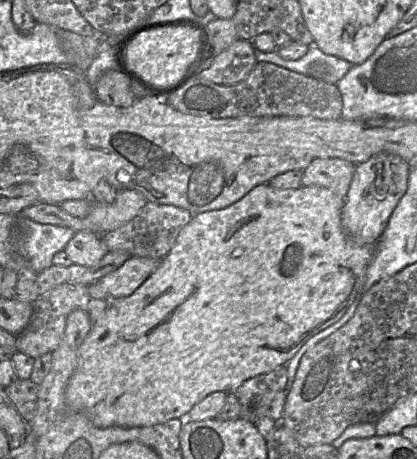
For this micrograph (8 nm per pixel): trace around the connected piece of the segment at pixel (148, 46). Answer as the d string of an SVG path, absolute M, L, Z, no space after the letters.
M162 27L139 33L120 48L119 57L127 70L152 88L164 88L176 83L187 66L195 59L199 47L199 33L187 27Z

